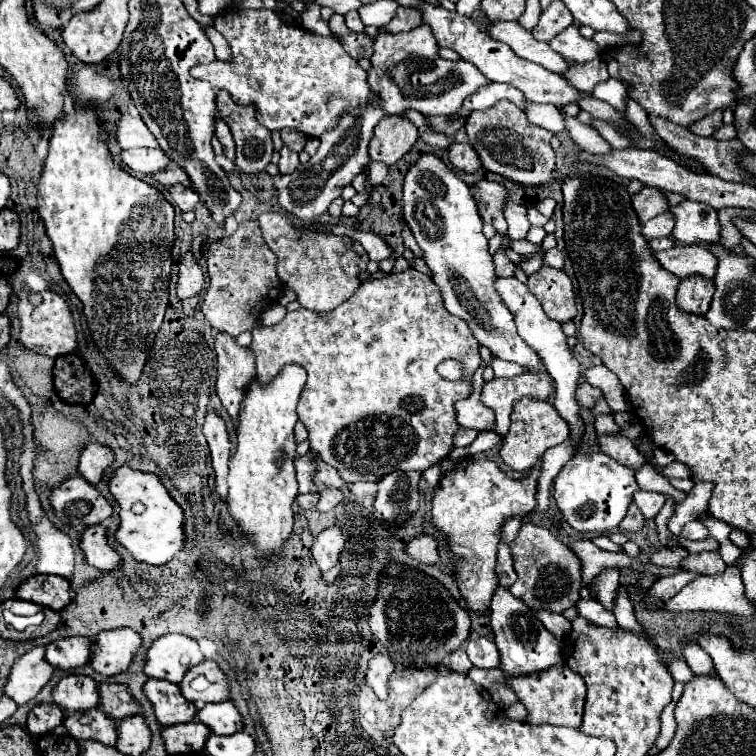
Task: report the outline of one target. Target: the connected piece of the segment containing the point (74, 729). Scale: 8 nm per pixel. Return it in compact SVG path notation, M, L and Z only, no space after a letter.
M92 708L86 712L72 712L64 718L64 726L76 740L98 740L116 746L118 726L102 710Z

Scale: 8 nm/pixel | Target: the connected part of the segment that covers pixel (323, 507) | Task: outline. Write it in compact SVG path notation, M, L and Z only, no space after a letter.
M324 490L324 492L320 492L318 510L320 512L330 512L342 502L342 498L344 498L344 494L340 490Z

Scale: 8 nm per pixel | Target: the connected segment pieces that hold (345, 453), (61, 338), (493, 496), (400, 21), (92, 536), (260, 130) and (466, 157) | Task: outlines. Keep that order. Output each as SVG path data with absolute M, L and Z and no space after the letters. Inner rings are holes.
M414 268L362 282L356 292L332 312L328 322L300 308L288 312L276 326L258 326L252 332L250 348L256 352L256 378L260 378L260 382L274 378L288 362L300 362L306 368L308 380L300 394L298 418L308 428L310 448L316 450L326 464L334 466L346 482L376 482L396 470L424 472L446 460L454 450L454 434L460 428L452 404L472 394L473 375L482 361L478 340L470 326L448 314L434 282ZM444 358L469 365L466 382L448 382L436 372L436 366Z
M22 290L18 294L18 316L20 316L20 326L22 326L22 336L20 342L44 356L58 358L64 354L70 354L78 348L78 336L76 336L76 326L72 312L68 310L68 304L52 290L44 292L32 292L32 290Z
M542 458L532 466L526 478L514 480L502 474L500 468L490 460L464 460L436 486L432 498L432 522L438 530L444 530L452 538L450 550L454 554L454 576L462 596L468 600L470 610L488 612L492 590L498 586L494 564L500 526L506 518L526 516L536 508L536 486L540 470Z
M400 6L400 10L396 10L396 18L392 18L392 22L384 30L388 30L388 32L406 32L406 30L412 30L420 24L422 24L422 12L420 10Z
M100 524L88 526L82 532L82 550L86 556L86 562L98 570L104 572L112 572L112 570L120 570L122 568L122 560L120 554L110 548L108 544L108 530Z
M220 90L216 94L216 108L218 108L218 116L228 124L232 138L236 142L236 166L242 172L260 172L266 168L266 164L272 158L272 138L270 138L270 130L266 126L260 126L260 122L256 120L256 108L254 106L238 106L232 96L224 90Z
M452 142L448 148L448 160L454 164L454 168L466 172L474 172L482 166L476 150L468 142Z

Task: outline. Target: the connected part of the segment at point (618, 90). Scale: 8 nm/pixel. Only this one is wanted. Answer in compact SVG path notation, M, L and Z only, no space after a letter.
M608 78L604 82L600 82L594 92L592 92L598 100L604 100L608 102L616 112L624 114L626 112L626 100L628 100L628 94L630 94L630 84L624 82L624 80L614 80L614 78Z

